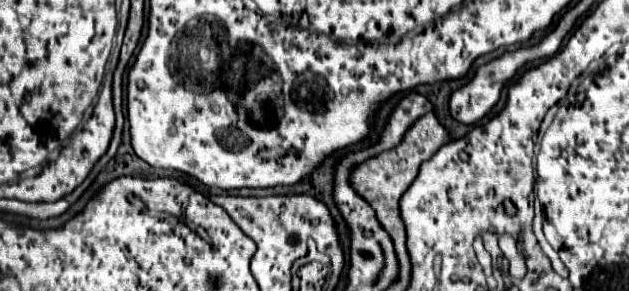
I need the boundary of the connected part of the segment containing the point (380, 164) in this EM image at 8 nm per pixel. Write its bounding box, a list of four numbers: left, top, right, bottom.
[353,113,451,273]

